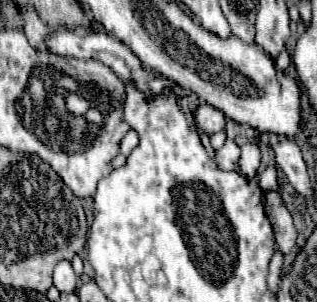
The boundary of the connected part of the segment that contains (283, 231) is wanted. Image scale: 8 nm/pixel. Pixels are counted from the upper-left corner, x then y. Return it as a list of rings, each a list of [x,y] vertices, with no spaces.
[[[266,192],[266,214],[272,222],[272,228],[274,228],[274,234],[276,234],[276,244],[280,248],[282,254],[290,254],[296,246],[296,228],[294,228],[294,222],[292,222],[292,216],[290,212],[282,206],[282,196],[280,192]]]

